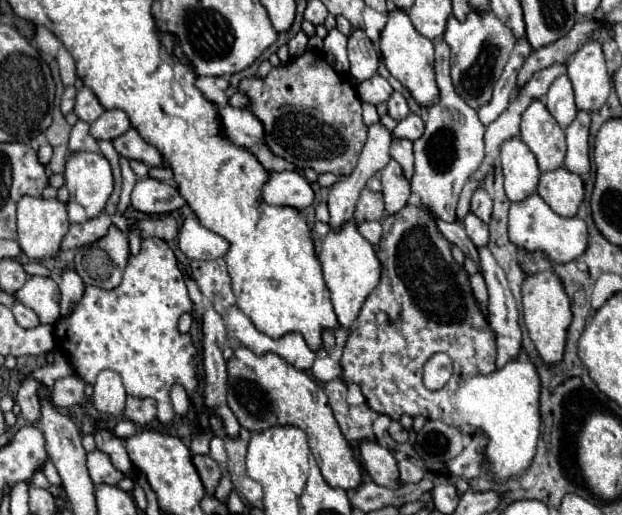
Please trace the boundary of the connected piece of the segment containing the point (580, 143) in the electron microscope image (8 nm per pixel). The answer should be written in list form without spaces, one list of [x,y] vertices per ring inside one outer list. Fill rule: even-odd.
[[[580,110],[574,122],[566,128],[566,160],[564,168],[576,174],[584,174],[590,170],[590,152],[588,152],[588,134],[590,134],[590,114]]]

